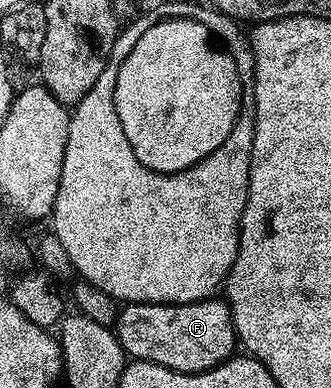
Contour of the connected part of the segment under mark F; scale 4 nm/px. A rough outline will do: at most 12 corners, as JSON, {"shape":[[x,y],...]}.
{"shape":[[127,304],[127,357],[206,372],[235,355],[230,305]]}

